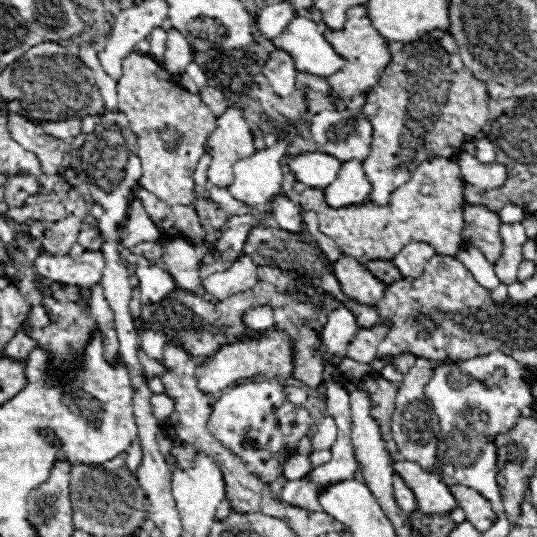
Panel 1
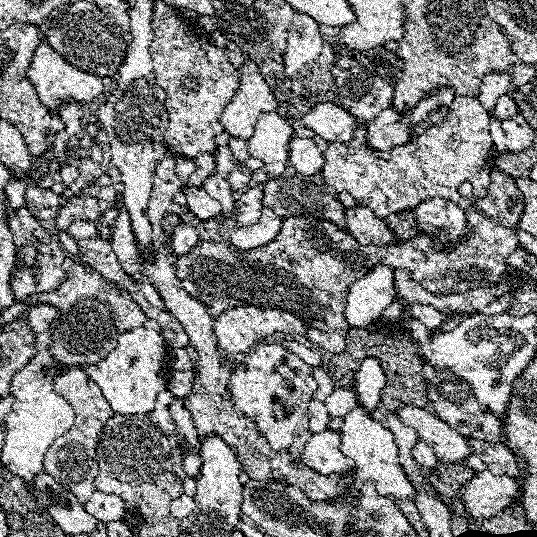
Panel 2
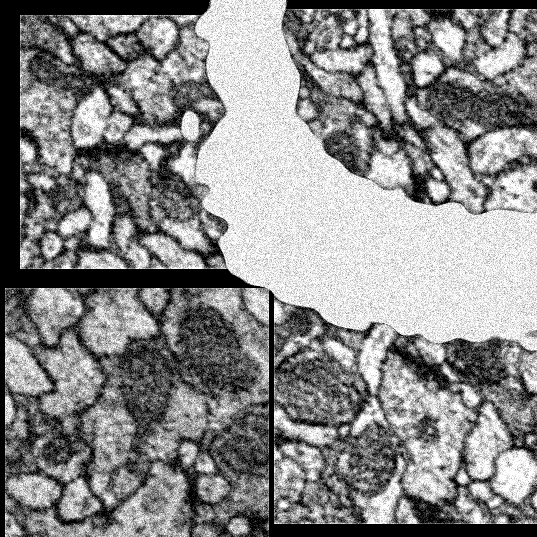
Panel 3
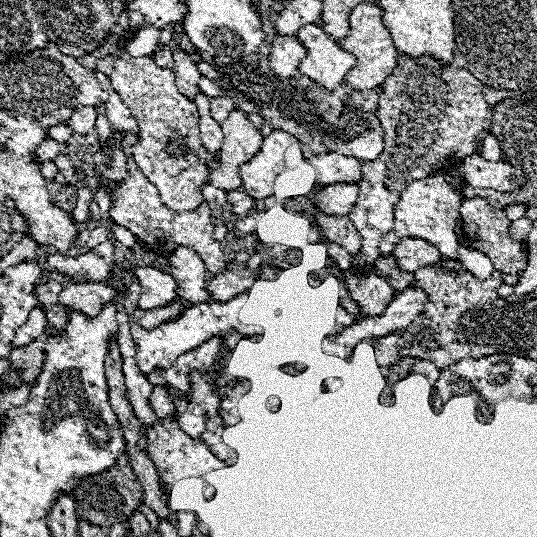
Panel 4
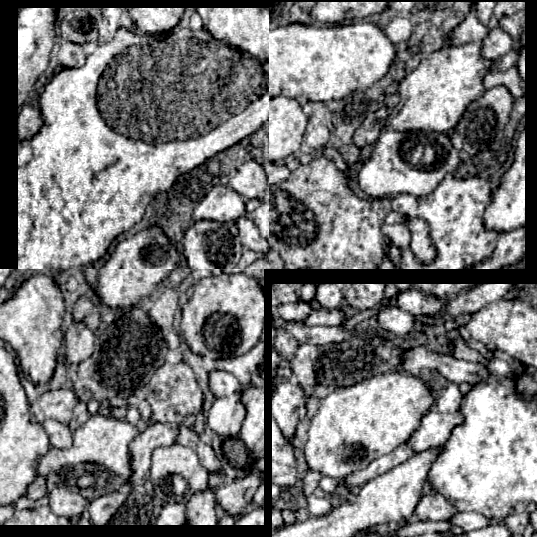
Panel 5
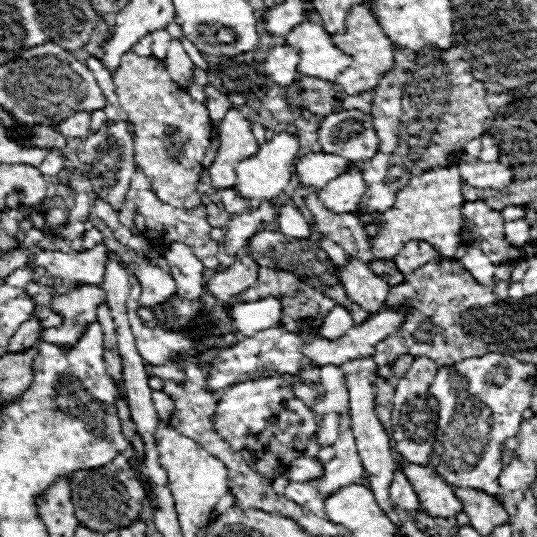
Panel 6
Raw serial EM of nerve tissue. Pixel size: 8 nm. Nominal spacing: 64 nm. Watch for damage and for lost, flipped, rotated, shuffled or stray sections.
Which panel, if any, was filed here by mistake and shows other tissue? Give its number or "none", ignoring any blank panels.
5

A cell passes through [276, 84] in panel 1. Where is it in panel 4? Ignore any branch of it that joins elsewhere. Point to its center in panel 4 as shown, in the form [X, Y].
[287, 55]

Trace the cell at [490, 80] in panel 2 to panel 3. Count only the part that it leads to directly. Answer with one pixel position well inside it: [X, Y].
[188, 451]

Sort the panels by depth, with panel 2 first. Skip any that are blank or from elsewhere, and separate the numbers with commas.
2, 3, 1, 6, 4

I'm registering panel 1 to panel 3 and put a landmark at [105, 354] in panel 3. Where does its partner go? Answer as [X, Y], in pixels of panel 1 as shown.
[388, 35]

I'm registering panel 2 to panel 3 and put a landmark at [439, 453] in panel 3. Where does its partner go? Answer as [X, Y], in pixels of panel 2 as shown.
[204, 110]

